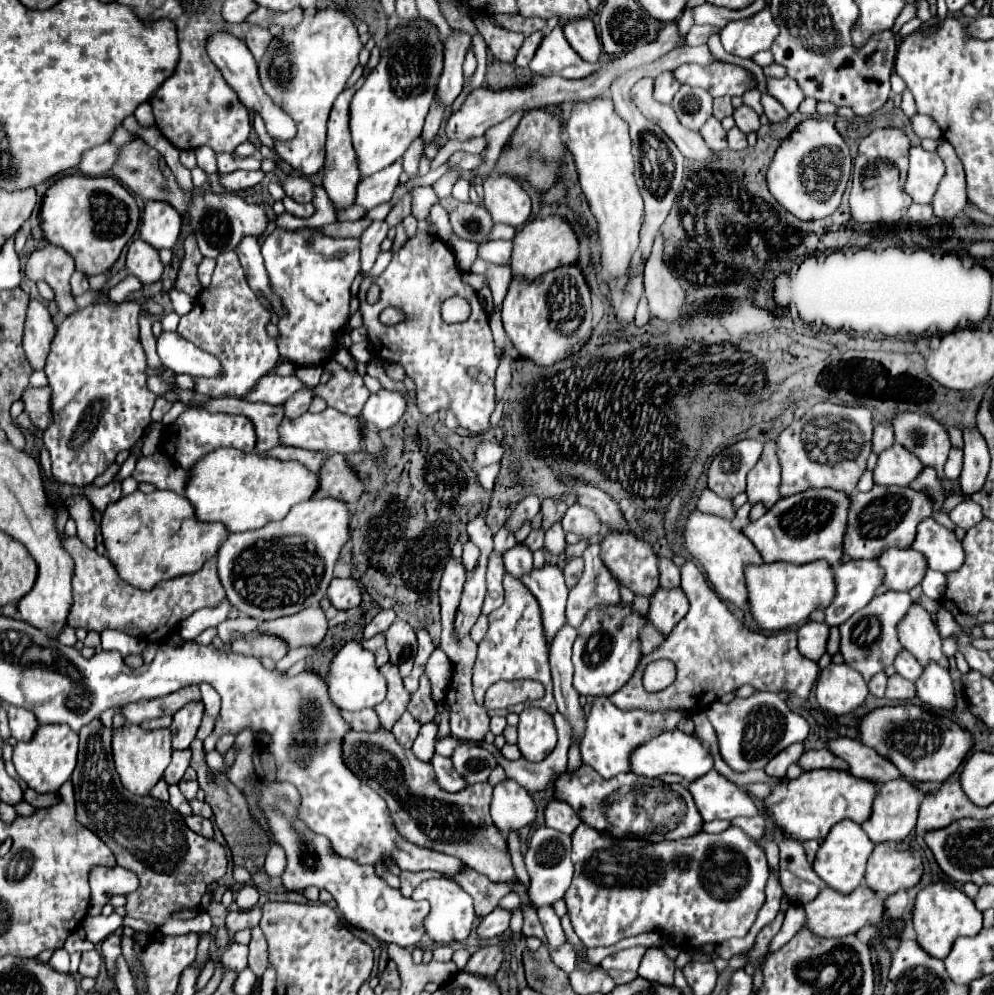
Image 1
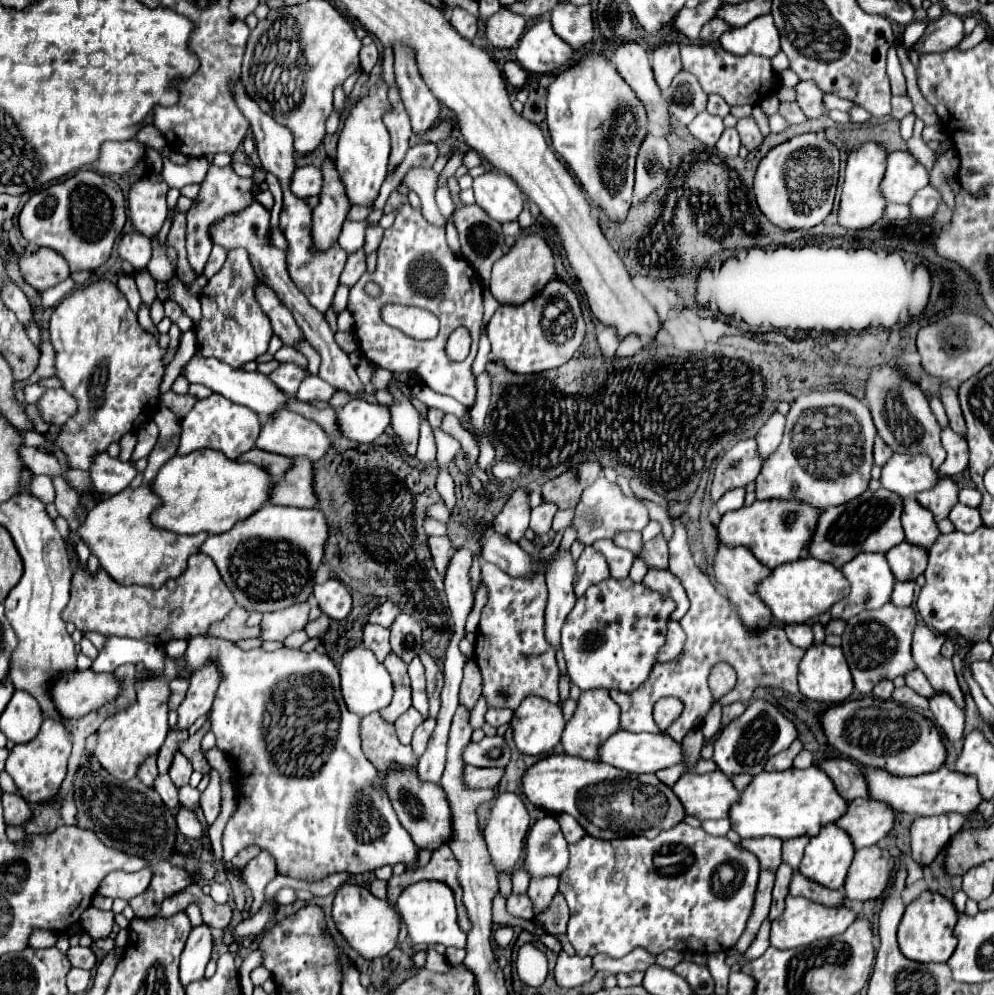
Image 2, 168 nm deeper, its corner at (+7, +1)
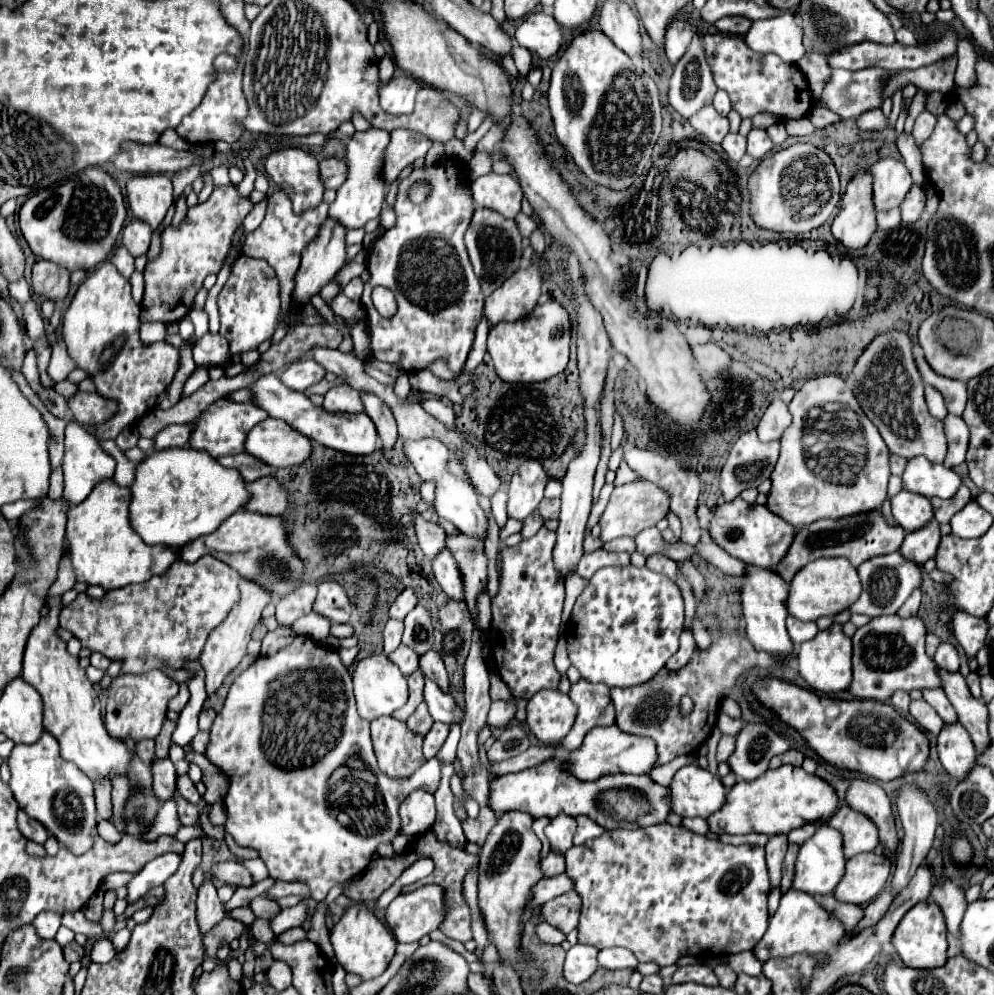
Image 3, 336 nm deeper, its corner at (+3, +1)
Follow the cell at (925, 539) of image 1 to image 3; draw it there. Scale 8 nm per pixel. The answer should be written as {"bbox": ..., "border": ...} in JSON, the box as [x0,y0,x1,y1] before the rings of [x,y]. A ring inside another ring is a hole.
{"bbox":[890,489,932,531],"border":[[[902,489],[898,495],[890,497],[892,503],[892,515],[894,519],[906,529],[906,531],[916,531],[924,527],[932,517],[932,505],[928,497],[920,497],[918,493],[908,493]]]}

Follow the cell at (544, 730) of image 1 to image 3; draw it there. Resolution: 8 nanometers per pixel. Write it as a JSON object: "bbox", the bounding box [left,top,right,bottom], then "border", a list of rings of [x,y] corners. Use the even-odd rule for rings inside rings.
{"bbox":[528,689,576,743],"border":[[[556,689],[538,691],[528,701],[528,729],[540,743],[560,743],[574,725],[576,705],[572,699]]]}

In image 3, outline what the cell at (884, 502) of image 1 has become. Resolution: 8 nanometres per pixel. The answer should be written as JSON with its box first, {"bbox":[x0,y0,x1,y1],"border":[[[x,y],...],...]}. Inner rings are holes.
{"bbox":[776,511,906,581],"border":[[[880,511],[876,513],[864,513],[864,515],[854,515],[854,517],[846,517],[846,519],[820,519],[808,527],[802,527],[788,553],[784,555],[784,559],[776,565],[776,573],[780,573],[780,577],[784,577],[784,581],[792,581],[792,577],[810,561],[822,559],[822,557],[846,557],[852,561],[852,565],[860,565],[866,559],[878,557],[878,555],[886,555],[886,553],[894,553],[900,549],[902,541],[906,537],[906,531],[902,527],[890,527],[884,519],[884,515]]]}

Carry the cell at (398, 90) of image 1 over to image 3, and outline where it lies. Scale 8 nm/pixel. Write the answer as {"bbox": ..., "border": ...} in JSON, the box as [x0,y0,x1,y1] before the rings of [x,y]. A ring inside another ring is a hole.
{"bbox":[328,129,390,231],"border":[[[370,129],[370,131],[356,131],[354,137],[350,139],[346,147],[346,163],[348,163],[348,179],[346,183],[338,189],[336,201],[330,205],[328,217],[340,223],[346,231],[350,229],[360,229],[364,227],[370,219],[378,219],[380,207],[386,195],[384,181],[380,179],[380,167],[382,167],[382,157],[384,157],[384,147],[390,141],[390,133],[384,129]]]}

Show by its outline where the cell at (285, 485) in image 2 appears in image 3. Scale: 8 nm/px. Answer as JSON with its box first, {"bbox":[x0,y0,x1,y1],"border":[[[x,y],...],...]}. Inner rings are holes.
{"bbox":[244,475,288,515],"border":[[[272,475],[246,483],[246,489],[250,493],[250,501],[244,507],[246,511],[262,515],[282,515],[288,509],[288,495]]]}

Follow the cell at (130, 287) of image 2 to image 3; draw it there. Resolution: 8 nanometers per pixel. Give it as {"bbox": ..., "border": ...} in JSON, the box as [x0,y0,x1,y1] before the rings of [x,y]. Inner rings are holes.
{"bbox":[110,247,134,279],"border":[[[116,247],[114,253],[112,253],[112,257],[110,257],[110,261],[118,267],[118,271],[120,271],[126,279],[130,279],[132,271],[134,271],[134,257],[132,257],[124,247]]]}

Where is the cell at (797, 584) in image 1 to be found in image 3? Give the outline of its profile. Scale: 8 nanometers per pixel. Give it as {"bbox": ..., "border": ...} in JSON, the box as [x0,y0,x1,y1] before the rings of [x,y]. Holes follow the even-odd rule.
{"bbox":[788,559,860,621],"border":[[[816,559],[810,565],[802,567],[790,583],[788,593],[788,611],[800,621],[816,621],[824,615],[838,615],[848,609],[860,597],[860,577],[856,567],[848,559]]]}

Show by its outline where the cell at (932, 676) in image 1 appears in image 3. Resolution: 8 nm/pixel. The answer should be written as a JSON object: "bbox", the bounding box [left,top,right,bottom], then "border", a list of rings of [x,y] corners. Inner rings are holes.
{"bbox":[936,723,976,781],"border":[[[960,723],[946,725],[938,735],[936,743],[942,767],[952,779],[962,781],[962,777],[966,777],[976,765],[976,749],[966,729]]]}

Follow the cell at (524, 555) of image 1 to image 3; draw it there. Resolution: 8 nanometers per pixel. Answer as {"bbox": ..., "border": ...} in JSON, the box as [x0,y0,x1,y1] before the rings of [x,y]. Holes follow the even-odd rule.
{"bbox":[508,461,548,519],"border":[[[526,461],[516,467],[508,489],[508,517],[526,519],[544,499],[548,475],[536,461]]]}

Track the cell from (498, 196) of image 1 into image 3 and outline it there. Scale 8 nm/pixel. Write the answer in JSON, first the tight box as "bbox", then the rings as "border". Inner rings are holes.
{"bbox":[472,175,522,219],"border":[[[482,175],[476,181],[472,181],[472,193],[476,207],[494,209],[510,219],[514,219],[520,213],[522,187],[512,175]]]}

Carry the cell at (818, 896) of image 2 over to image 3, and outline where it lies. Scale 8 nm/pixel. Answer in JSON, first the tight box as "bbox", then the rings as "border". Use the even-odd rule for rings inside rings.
{"bbox":[820,895,864,935],"border":[[[834,895],[820,897],[820,903],[824,909],[828,909],[844,925],[846,935],[854,935],[854,929],[858,927],[860,917],[864,917],[864,907],[852,905],[852,903],[840,903],[834,899]]]}

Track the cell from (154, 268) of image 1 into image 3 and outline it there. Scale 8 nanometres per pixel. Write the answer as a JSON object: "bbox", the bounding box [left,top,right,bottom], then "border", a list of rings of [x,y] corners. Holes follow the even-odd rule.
{"bbox":[122,221,152,255],"border":[[[130,221],[124,229],[122,229],[122,243],[124,247],[134,255],[146,255],[148,247],[150,247],[150,237],[152,237],[152,227],[144,221]]]}

